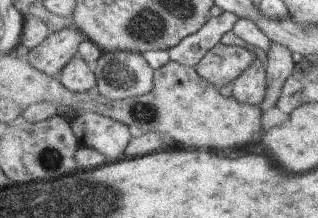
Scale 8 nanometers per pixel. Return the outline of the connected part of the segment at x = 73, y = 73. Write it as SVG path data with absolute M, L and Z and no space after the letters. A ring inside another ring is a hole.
M74 57L60 72L61 83L77 93L87 93L97 88L95 69L82 57Z

